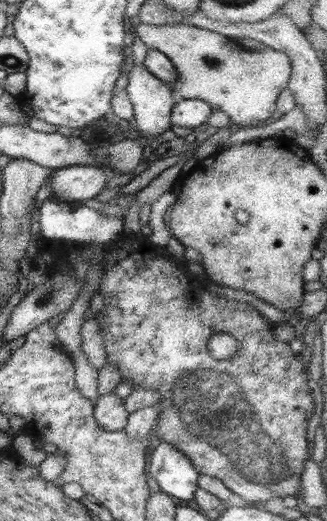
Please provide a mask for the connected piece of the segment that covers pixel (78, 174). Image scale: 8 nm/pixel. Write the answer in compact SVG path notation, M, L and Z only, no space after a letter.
M79 164L52 169L48 185L52 196L79 202L99 194L109 175L110 172L103 168Z

